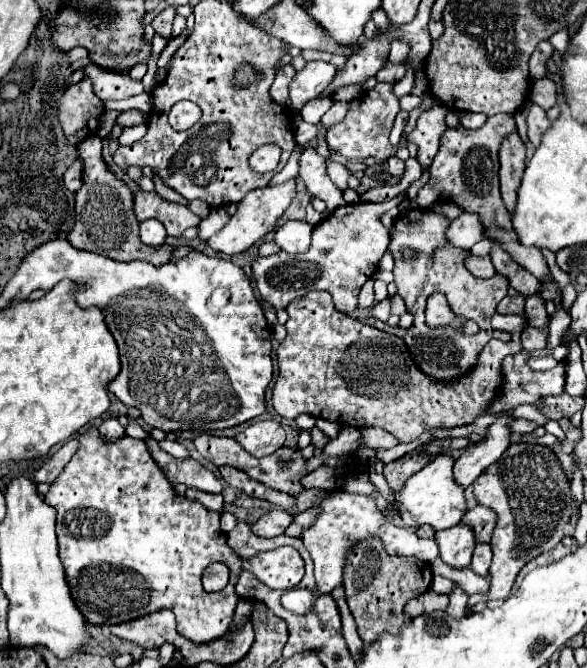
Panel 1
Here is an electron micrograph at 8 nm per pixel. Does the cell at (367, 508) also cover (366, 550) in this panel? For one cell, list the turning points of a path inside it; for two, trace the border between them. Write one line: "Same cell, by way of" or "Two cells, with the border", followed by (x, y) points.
Two cells, with the border (342, 585), (344, 583), (343, 571), (347, 555), (356, 544), (367, 539), (379, 538), (389, 555), (401, 556), (402, 558), (410, 556), (420, 561)

